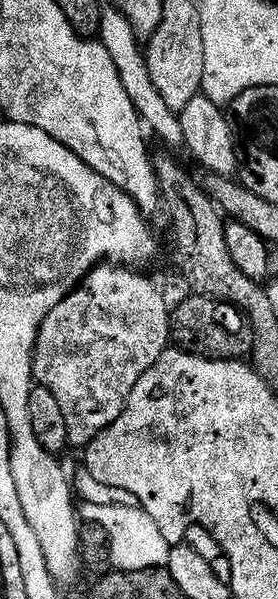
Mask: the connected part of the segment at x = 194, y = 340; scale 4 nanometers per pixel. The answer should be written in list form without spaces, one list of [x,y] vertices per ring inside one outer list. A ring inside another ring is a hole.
[[[191,294],[170,317],[171,340],[181,350],[202,359],[242,361],[254,350],[254,331],[246,314],[224,299],[209,299],[207,295]]]

